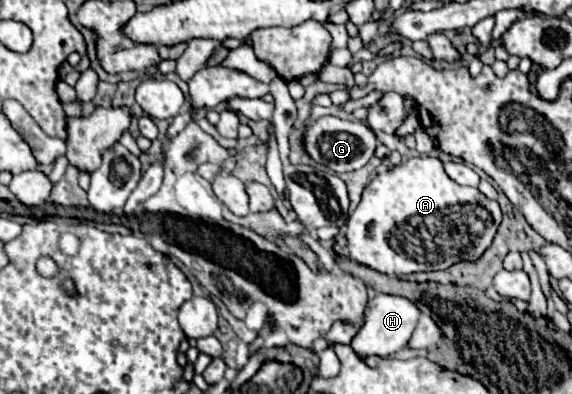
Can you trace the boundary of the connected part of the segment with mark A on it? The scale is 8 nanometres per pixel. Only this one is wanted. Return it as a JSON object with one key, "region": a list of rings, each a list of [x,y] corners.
{"region":[[[434,156],[410,158],[378,174],[346,224],[348,256],[388,276],[446,270],[460,260],[476,260],[492,242],[502,212],[478,188],[456,184]]]}

